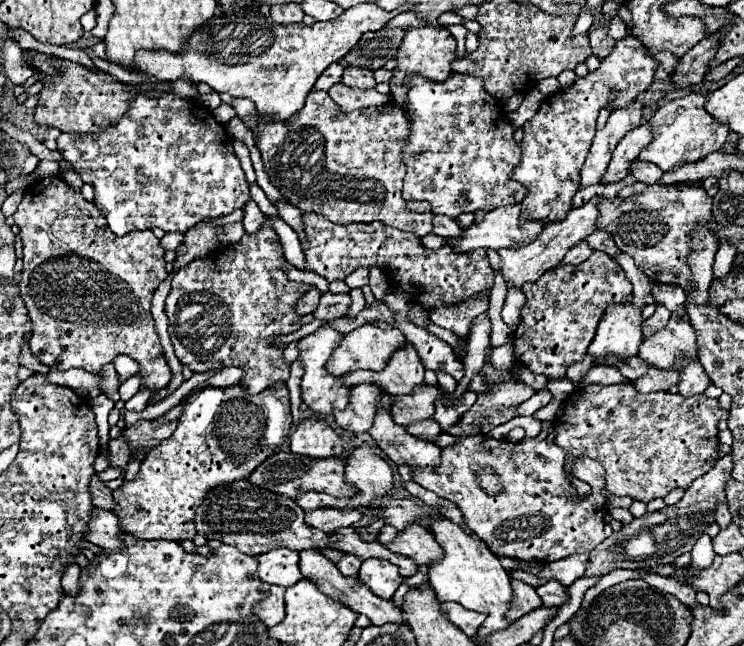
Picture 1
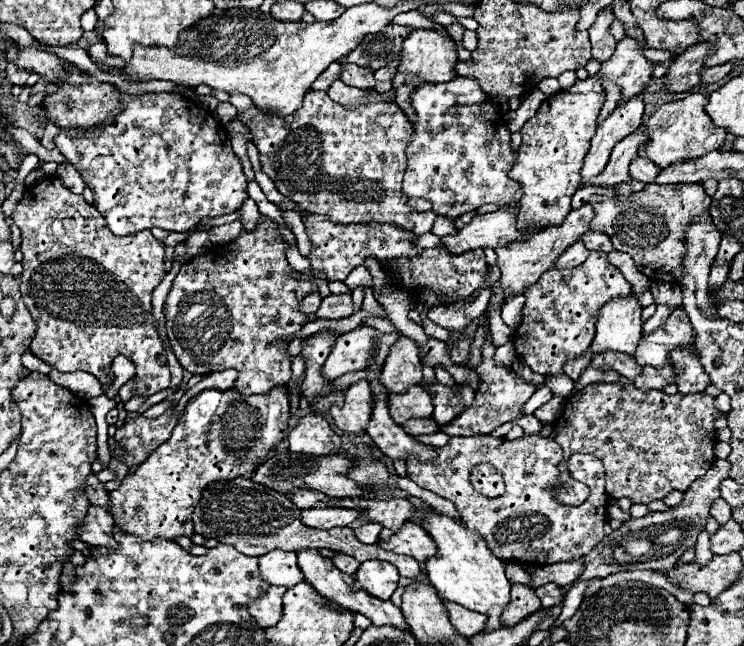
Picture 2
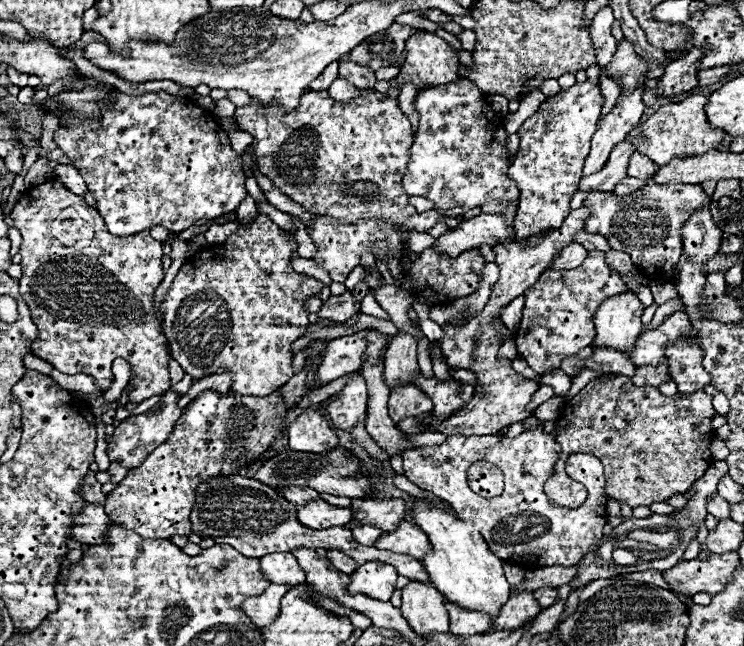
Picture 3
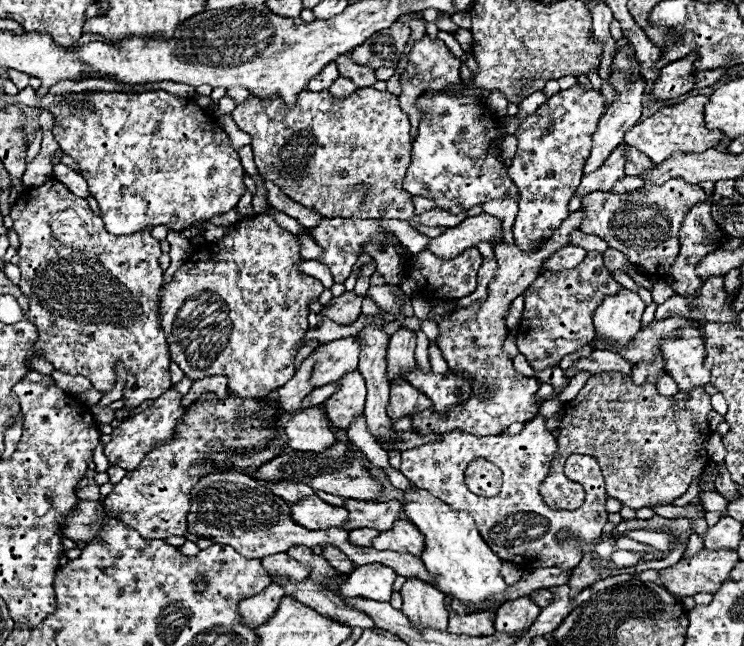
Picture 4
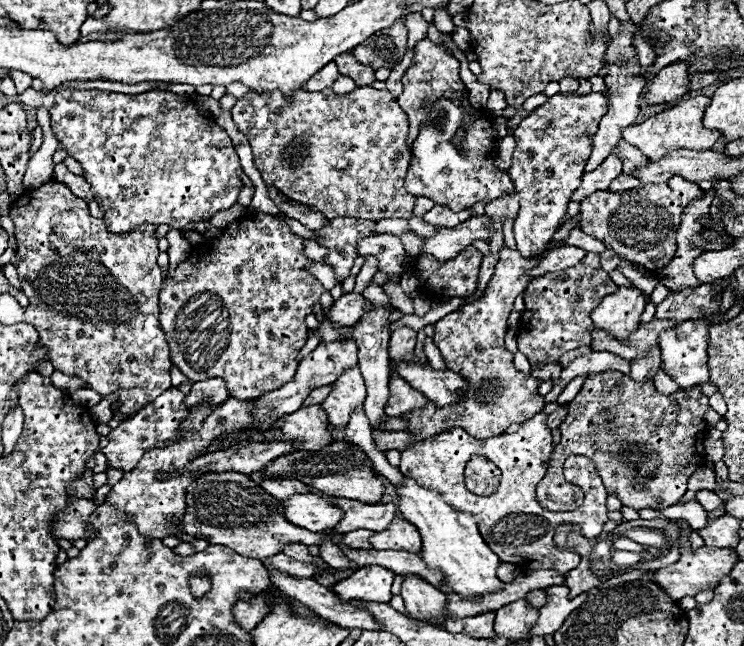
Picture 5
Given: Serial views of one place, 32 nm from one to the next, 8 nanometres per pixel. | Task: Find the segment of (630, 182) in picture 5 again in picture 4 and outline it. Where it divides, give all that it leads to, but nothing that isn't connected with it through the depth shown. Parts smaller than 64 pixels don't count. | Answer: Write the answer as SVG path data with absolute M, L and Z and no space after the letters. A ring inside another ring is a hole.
M626 176L626 178L620 178L616 184L614 184L614 188L612 188L612 192L614 194L626 194L626 192L632 192L632 190L638 190L638 188L642 188L644 186L644 180L642 178L630 178L630 176Z

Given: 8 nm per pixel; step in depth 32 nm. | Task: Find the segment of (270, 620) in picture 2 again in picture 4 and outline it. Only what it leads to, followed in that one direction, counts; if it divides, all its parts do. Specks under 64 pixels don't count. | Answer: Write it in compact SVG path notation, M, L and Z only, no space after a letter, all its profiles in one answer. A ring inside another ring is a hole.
M270 584L266 588L266 592L246 598L238 604L238 612L240 616L246 620L246 624L250 628L258 628L262 624L266 624L278 610L278 604L284 596L284 588L280 584Z

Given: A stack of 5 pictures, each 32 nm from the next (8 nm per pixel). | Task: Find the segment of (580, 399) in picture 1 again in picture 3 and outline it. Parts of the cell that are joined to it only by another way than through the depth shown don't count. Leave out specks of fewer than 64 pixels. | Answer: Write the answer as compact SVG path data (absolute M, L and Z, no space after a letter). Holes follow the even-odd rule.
M620 374L614 380L592 380L574 398L566 400L556 422L556 442L562 446L562 456L556 462L556 476L546 484L546 494L550 502L567 508L577 508L587 498L585 486L566 474L566 460L570 454L592 454L600 458L606 474L606 494L616 500L626 500L632 508L664 502L678 492L684 494L692 482L706 474L710 464L714 464L710 452L710 442L714 438L712 418L712 396L704 390L694 394L678 392L674 396L664 396L656 388L638 388L628 376Z

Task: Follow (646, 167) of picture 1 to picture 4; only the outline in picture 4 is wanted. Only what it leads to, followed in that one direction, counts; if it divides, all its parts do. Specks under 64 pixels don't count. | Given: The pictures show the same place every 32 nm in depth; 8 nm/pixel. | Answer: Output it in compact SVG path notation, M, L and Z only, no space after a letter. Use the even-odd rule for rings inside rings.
M630 148L628 152L628 164L626 164L626 174L628 176L642 176L652 168L652 160L648 160L646 156L642 156L642 152L638 152L636 148Z

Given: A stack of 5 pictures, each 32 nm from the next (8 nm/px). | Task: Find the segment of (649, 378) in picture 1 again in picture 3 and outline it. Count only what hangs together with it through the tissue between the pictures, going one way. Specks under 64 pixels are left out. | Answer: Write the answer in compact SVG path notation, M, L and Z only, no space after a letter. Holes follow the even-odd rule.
M660 364L660 366L640 366L636 376L632 378L632 382L636 386L654 386L654 388L658 388L668 378L672 378L672 376L670 376L670 370L668 370L666 364Z

